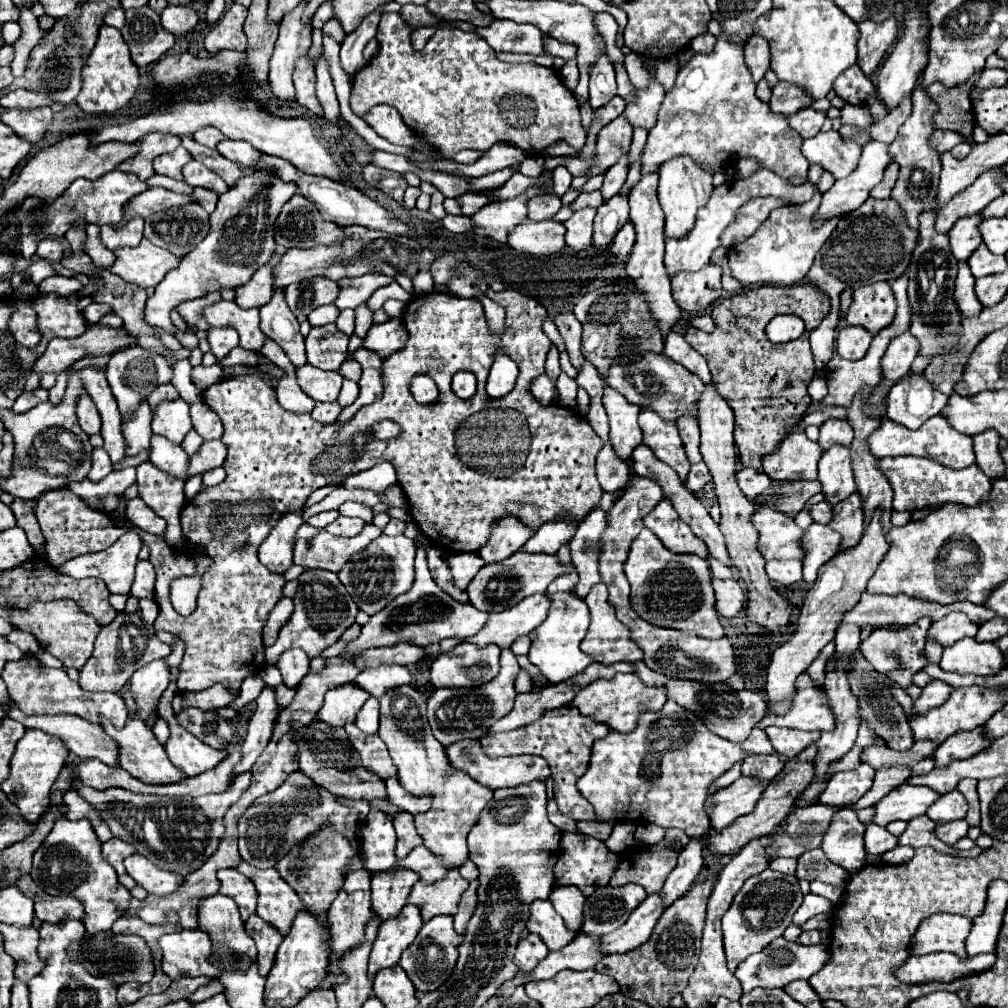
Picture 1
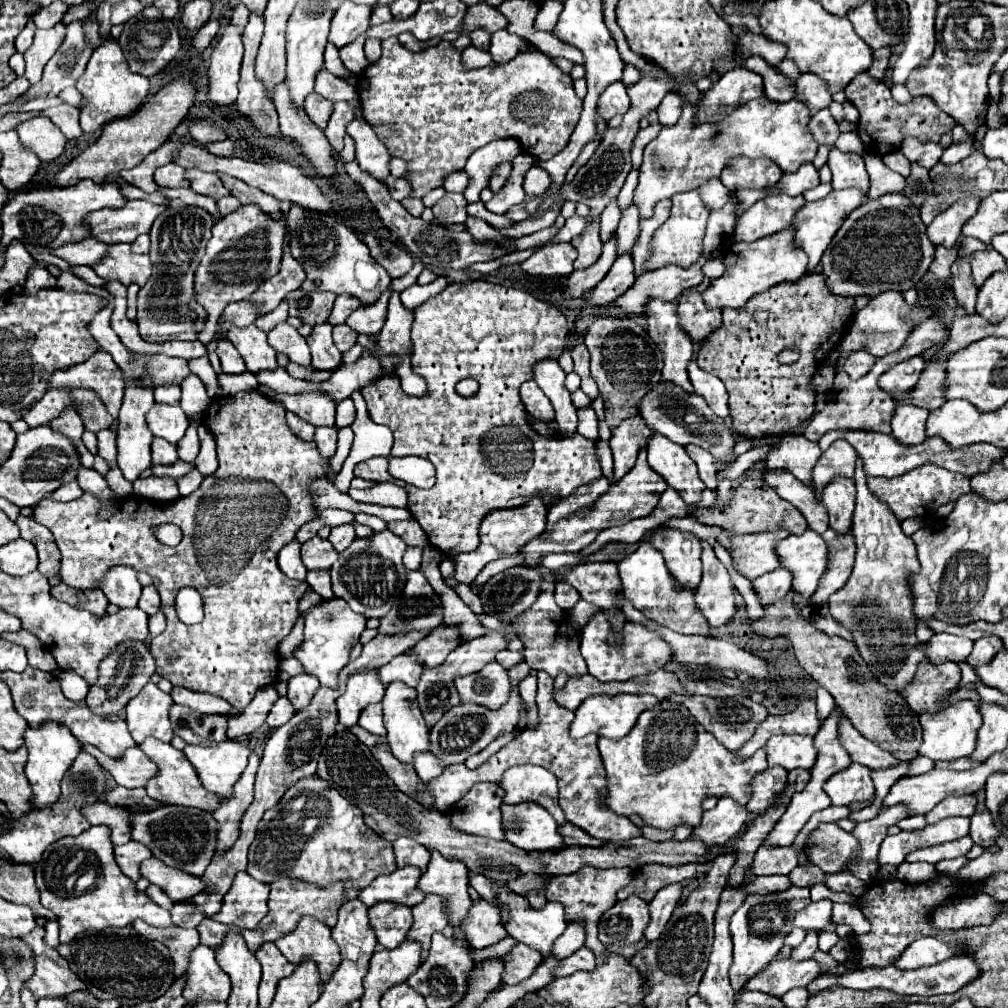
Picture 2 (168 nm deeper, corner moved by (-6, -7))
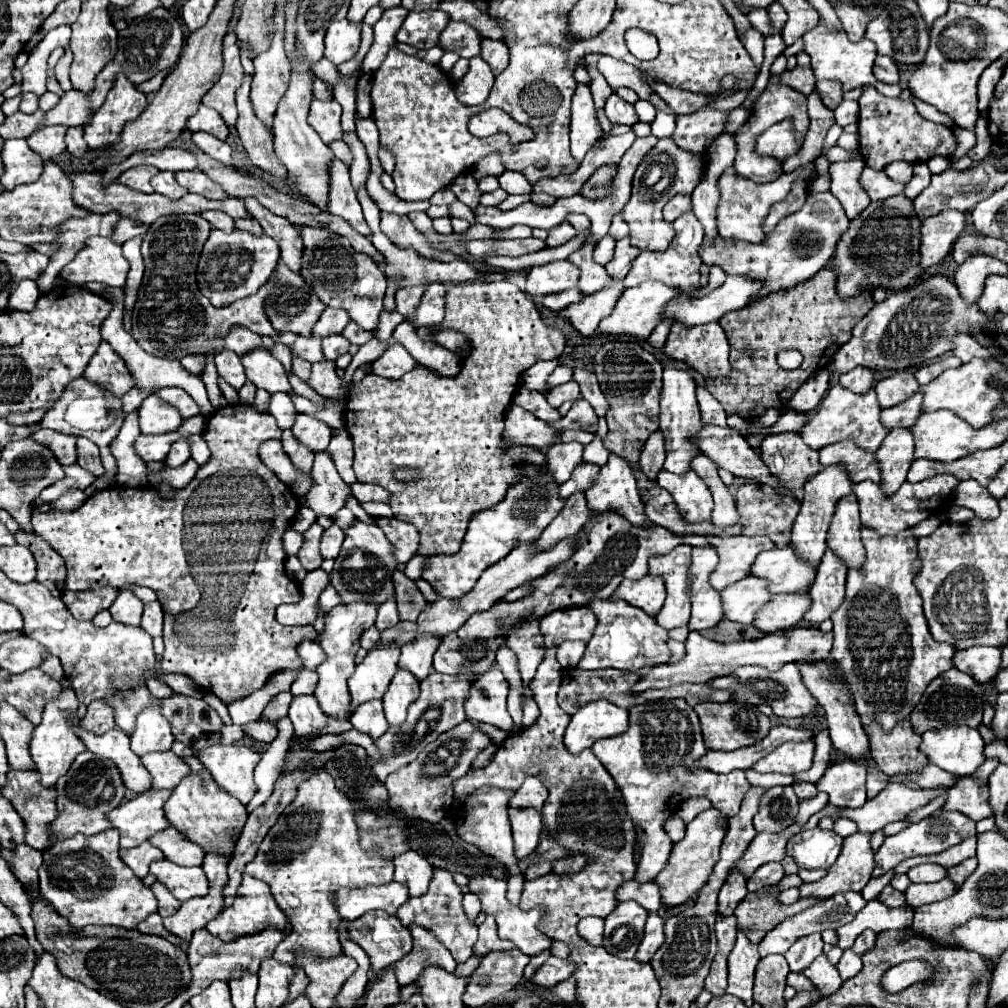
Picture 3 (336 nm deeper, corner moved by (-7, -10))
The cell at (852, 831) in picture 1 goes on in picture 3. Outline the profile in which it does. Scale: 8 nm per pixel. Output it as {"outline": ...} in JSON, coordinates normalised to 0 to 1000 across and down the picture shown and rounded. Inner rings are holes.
{"outline":[[[809,820],[805,824],[793,824],[783,832],[781,850],[787,850],[795,862],[822,862],[830,852],[830,848],[834,846],[834,840],[836,840],[836,832],[828,824],[816,824]]]}

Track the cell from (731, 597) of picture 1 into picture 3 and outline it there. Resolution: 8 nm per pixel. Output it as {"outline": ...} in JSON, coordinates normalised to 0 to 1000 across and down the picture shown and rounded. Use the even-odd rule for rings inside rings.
{"outline":[[[688,543],[684,563],[684,596],[686,614],[684,626],[697,626],[709,622],[717,614],[713,586],[703,580],[703,568],[711,563],[711,549],[707,543]]]}

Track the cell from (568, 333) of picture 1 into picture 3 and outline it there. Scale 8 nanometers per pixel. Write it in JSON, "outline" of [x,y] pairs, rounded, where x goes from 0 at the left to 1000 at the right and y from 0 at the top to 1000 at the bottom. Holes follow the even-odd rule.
{"outline":[[[572,362],[568,376],[570,376],[570,378],[574,380],[574,384],[576,384],[576,394],[586,400],[586,404],[590,406],[590,410],[592,410],[594,414],[600,414],[602,408],[604,408],[604,400],[602,400],[598,388],[594,386],[594,380],[592,380],[590,370],[586,370],[584,366],[580,366],[578,362]]]}

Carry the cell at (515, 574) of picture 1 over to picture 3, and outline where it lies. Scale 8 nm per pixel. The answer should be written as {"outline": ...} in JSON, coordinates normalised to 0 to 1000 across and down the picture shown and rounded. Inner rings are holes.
{"outline":[[[606,594],[588,596],[584,604],[588,604],[588,608],[592,610],[594,620],[590,624],[590,630],[582,638],[582,646],[572,660],[574,664],[608,662],[608,664],[618,664],[618,666],[632,666],[636,662],[656,660],[664,656],[666,646],[662,642],[662,636],[664,636],[662,626],[656,624],[652,616],[642,612],[642,608],[638,608],[636,604],[626,602],[620,596],[610,598]]]}

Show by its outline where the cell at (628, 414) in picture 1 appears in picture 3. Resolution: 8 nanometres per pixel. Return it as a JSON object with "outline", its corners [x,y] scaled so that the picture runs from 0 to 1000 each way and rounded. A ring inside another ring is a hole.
{"outline":[[[604,451],[602,461],[596,463],[592,477],[580,487],[580,493],[586,507],[598,509],[604,505],[634,523],[642,517],[632,479],[628,477],[628,467],[618,453]]]}

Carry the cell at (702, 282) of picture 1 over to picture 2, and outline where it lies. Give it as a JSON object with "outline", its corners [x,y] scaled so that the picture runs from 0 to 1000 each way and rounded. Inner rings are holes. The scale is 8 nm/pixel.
{"outline":[[[681,288],[673,296],[673,312],[675,319],[679,319],[679,327],[687,331],[688,339],[696,339],[716,321],[716,308],[704,306],[692,288]]]}

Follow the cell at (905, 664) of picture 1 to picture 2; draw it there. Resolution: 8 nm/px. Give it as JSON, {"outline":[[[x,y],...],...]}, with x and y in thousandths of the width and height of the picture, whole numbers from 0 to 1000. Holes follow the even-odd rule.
{"outline":[[[915,655],[909,671],[895,685],[901,700],[913,708],[917,704],[933,704],[937,702],[937,694],[950,683],[952,663],[950,659],[925,659],[923,655]]]}

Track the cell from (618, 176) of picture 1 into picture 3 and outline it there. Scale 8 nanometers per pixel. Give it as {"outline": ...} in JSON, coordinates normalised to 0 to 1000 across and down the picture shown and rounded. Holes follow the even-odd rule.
{"outline":[[[602,233],[600,237],[596,237],[596,239],[592,241],[592,245],[590,245],[590,251],[588,251],[590,261],[602,263],[602,261],[608,257],[608,247],[610,247],[610,241],[608,241],[608,237],[606,237],[604,233]]]}

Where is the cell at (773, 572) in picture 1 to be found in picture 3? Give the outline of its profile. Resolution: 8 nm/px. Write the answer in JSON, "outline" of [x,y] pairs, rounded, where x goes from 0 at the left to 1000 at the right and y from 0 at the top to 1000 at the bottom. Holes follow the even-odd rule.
{"outline":[[[739,572],[715,586],[717,612],[743,620],[751,604],[755,604],[755,600],[759,600],[763,594],[765,588],[759,584],[759,576],[753,576],[751,572]]]}

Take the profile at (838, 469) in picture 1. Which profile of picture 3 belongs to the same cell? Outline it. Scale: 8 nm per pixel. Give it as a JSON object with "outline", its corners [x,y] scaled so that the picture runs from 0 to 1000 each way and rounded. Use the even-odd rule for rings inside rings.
{"outline":[[[844,489],[830,499],[830,507],[820,529],[822,545],[838,559],[840,564],[852,564],[858,557],[858,545],[852,535],[852,527],[852,499]]]}

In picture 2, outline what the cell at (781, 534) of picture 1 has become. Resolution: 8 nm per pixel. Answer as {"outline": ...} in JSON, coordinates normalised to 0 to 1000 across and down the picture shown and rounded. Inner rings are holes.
{"outline":[[[774,524],[772,528],[750,528],[750,530],[732,530],[726,534],[726,542],[730,542],[728,562],[730,565],[748,575],[760,567],[774,563],[774,552],[770,548],[772,536],[782,534],[784,528]]]}

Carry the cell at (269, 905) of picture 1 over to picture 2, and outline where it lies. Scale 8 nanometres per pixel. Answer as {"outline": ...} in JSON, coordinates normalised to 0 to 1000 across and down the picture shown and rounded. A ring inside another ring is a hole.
{"outline":[[[300,909],[290,925],[274,933],[274,938],[290,956],[310,950],[315,956],[319,974],[327,970],[329,962],[333,962],[333,954],[337,952],[337,944],[333,942],[333,935],[329,935],[327,921],[310,909]]]}

